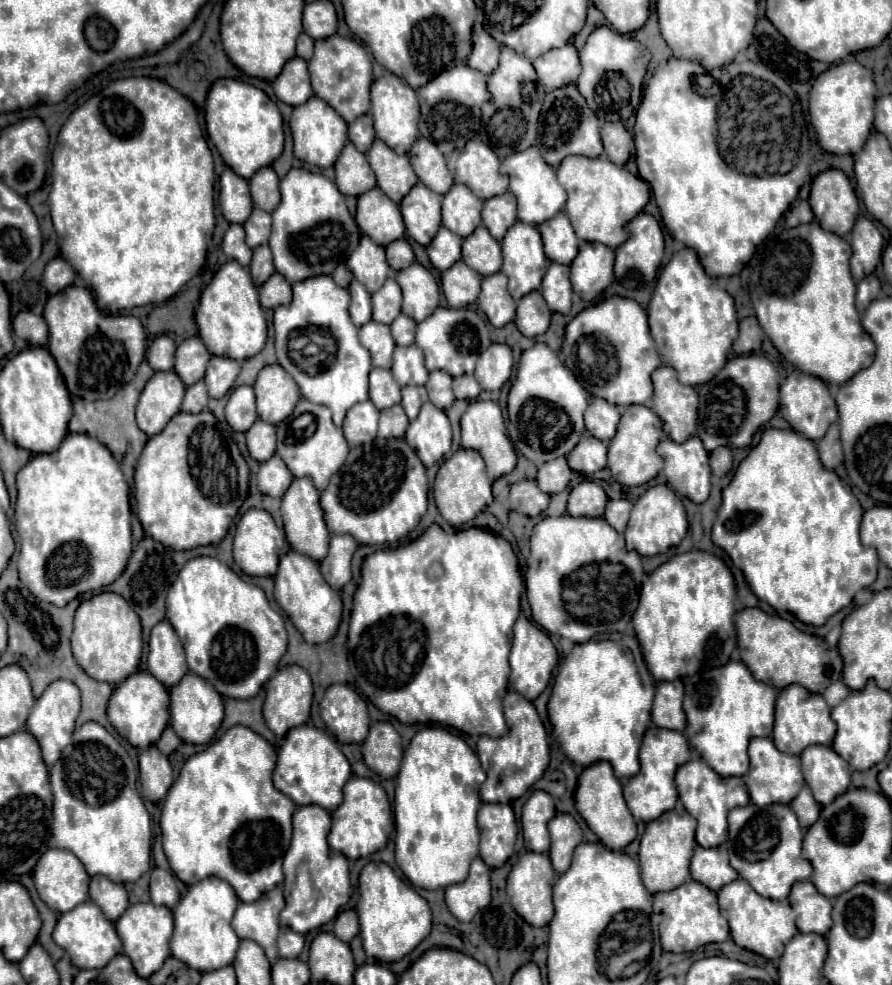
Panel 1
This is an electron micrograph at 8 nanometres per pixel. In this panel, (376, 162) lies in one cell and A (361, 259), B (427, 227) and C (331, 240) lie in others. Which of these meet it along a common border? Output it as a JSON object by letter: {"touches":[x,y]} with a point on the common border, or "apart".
{"A":"apart","B":{"touches":[407,193]},"C":"apart"}

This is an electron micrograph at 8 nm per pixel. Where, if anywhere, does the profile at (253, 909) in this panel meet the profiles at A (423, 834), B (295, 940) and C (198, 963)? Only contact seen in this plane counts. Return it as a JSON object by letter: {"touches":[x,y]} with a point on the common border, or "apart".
{"A":"apart","B":{"touches":[277,942]},"C":{"touches":[231,921]}}

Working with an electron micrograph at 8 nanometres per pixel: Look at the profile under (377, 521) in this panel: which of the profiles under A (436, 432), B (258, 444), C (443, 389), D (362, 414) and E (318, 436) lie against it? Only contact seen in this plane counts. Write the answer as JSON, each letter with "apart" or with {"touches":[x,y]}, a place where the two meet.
{"A":{"touches":[414,452]},"B":"apart","C":"apart","D":{"touches":[363,443]},"E":{"touches":[338,470]}}

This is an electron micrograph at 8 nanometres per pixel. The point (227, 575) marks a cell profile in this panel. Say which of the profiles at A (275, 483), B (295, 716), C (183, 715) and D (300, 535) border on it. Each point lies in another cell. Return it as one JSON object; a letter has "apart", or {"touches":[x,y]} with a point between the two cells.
{"A":"apart","B":{"touches":[270,678]},"C":{"touches":[207,682]},"D":"apart"}

